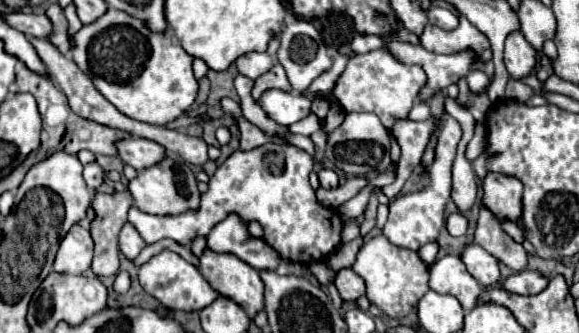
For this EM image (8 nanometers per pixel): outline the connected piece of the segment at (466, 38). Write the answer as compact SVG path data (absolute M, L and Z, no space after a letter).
M461 17L459 27L453 31L427 25L419 39L421 39L421 45L433 53L453 55L461 51L471 51L475 53L477 61L491 59L491 45L489 45L487 35L481 33L477 27L473 27L465 17Z

